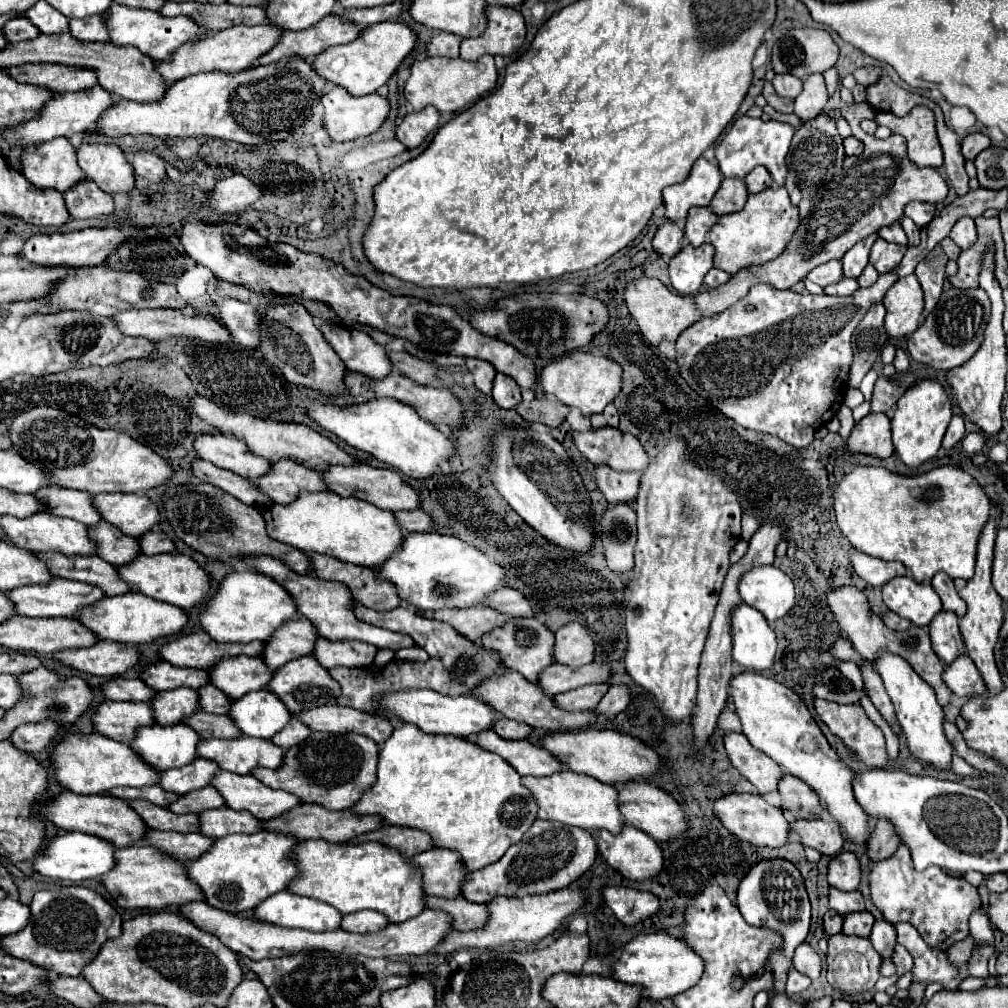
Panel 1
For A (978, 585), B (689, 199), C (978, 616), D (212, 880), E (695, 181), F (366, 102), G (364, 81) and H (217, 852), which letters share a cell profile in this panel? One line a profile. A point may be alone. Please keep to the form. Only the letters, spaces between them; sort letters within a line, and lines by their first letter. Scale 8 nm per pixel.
A C
B E
D H
F
G

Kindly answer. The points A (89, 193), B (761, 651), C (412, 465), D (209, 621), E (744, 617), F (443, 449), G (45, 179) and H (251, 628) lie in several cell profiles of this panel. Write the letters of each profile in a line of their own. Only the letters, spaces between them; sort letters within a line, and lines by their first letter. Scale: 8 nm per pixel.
A
B E
C F
D H
G

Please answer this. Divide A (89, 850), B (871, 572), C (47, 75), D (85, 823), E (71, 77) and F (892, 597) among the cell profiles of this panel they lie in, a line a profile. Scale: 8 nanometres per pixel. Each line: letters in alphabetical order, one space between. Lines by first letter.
A
B
C E
D
F

